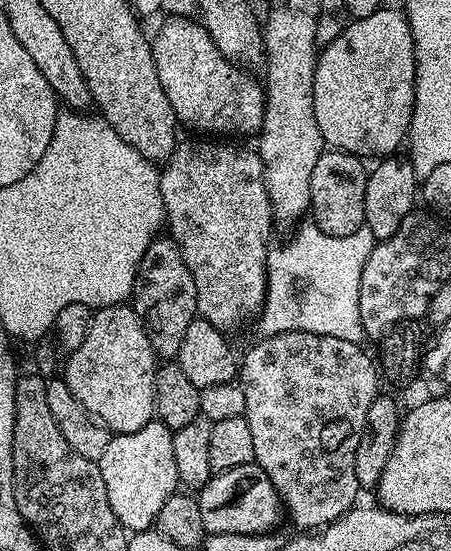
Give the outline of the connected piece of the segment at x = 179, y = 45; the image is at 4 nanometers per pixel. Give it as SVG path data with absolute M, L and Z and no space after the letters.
M167 18L153 36L151 49L156 75L181 126L202 135L220 135L224 131L253 136L261 130L266 110L261 82L248 74L251 72L227 60L197 20Z

